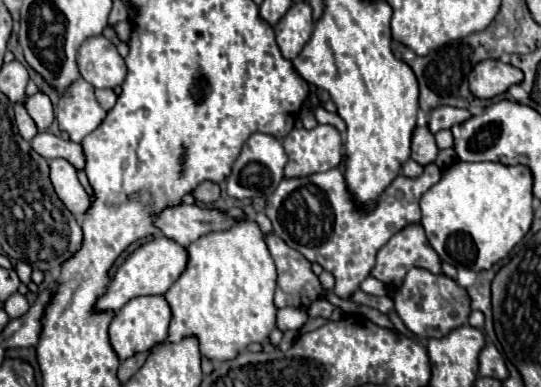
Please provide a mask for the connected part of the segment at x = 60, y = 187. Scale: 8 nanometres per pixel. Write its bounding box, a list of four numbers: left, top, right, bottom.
[49,158,89,216]

